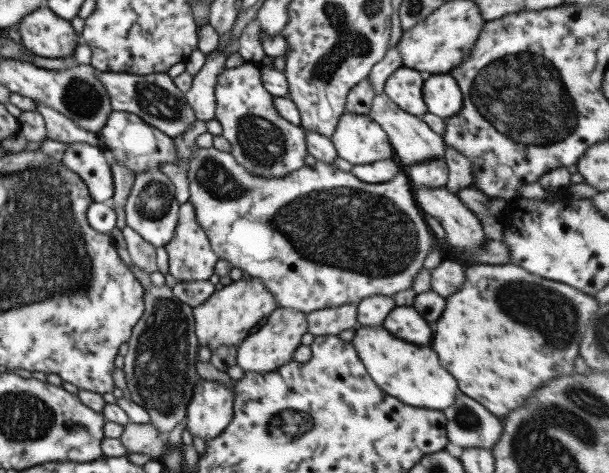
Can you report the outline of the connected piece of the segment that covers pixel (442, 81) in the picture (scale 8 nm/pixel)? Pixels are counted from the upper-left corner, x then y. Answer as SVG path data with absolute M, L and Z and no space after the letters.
M449 73L426 75L422 95L428 111L442 119L458 113L464 99L460 86Z

